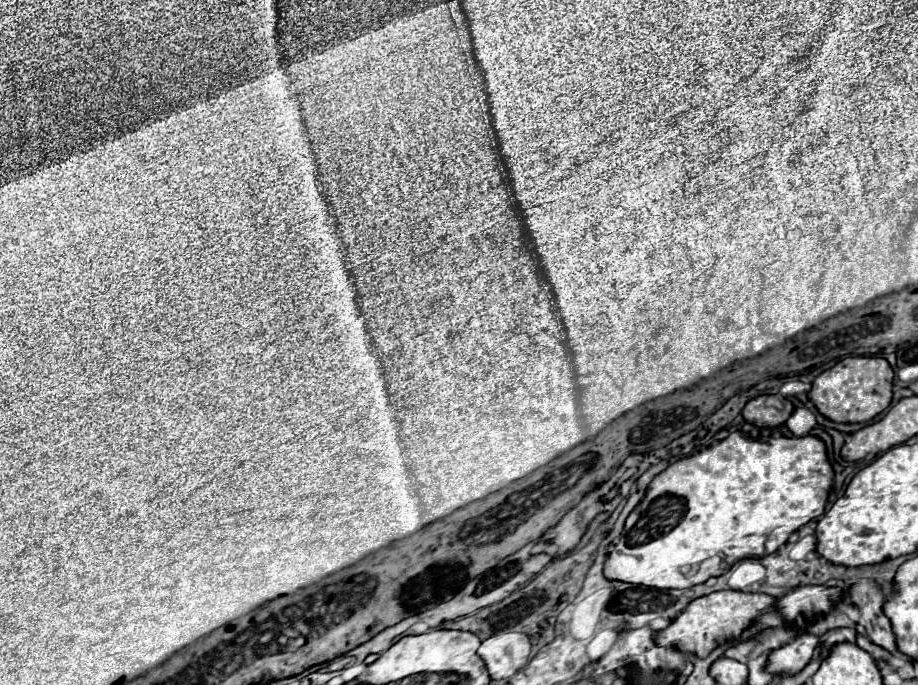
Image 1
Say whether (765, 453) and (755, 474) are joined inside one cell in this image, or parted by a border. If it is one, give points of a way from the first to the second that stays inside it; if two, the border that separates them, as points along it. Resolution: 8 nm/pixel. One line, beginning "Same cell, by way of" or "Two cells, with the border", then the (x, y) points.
Same cell, by way of (759, 465)

